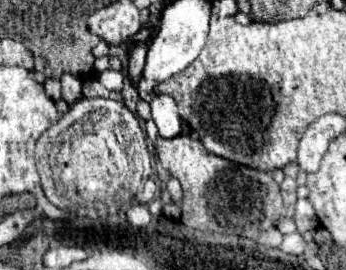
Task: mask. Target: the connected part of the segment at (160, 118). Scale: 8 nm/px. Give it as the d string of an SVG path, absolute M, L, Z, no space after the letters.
M155 96L151 100L151 112L153 112L153 122L159 128L159 136L173 138L181 134L181 116L171 96Z

